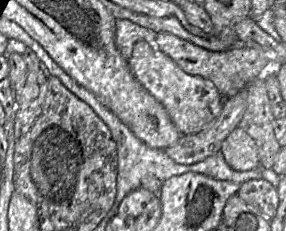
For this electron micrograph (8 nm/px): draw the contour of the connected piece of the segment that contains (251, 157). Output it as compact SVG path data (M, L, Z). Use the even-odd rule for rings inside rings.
M240 127L223 141L220 153L235 171L249 171L259 167L258 149L253 138Z

